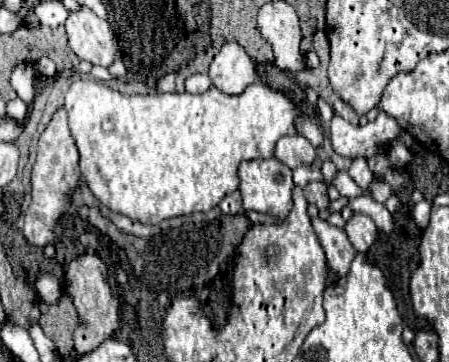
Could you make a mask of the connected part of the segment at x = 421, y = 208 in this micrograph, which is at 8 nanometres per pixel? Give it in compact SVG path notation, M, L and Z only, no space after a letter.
M426 200L418 202L418 204L414 206L414 214L416 214L416 224L418 224L420 228L426 228L426 220L430 218L430 204L428 204Z

